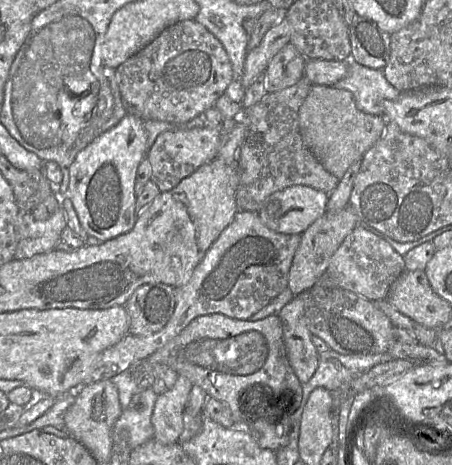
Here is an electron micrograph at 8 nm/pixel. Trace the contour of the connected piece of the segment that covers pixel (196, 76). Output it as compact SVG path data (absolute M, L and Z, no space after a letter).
M195 19L166 27L149 44L115 69L115 80L128 112L142 120L186 123L215 106L233 76L220 41Z

